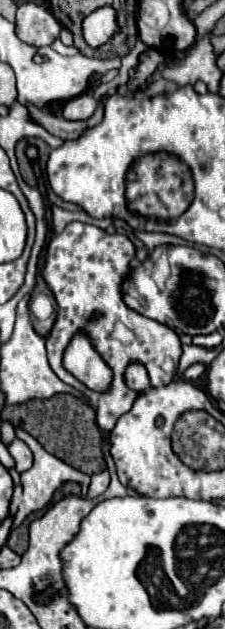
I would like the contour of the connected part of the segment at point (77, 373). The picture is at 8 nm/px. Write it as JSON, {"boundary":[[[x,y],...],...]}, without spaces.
{"boundary":[[[86,333],[76,335],[70,341],[70,345],[66,347],[64,367],[92,391],[104,393],[104,391],[110,389],[112,371],[108,369],[108,373],[102,375],[102,369],[104,369],[102,357],[96,353],[96,349],[92,347]]]}

